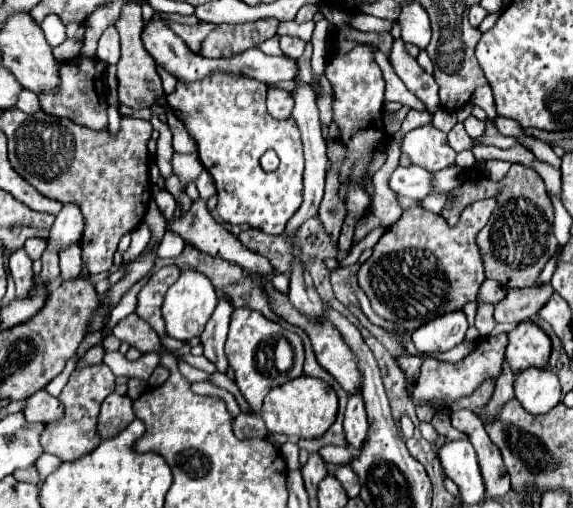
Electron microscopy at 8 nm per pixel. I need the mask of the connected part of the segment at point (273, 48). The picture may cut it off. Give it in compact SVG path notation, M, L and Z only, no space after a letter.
M277 35L261 43L258 48L268 55L284 55L283 52L280 50L279 38L277 37Z

